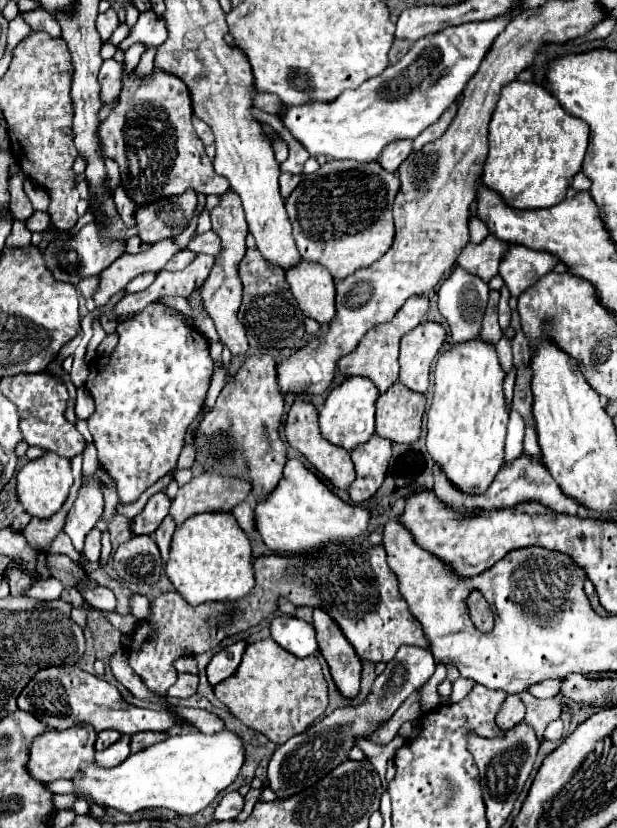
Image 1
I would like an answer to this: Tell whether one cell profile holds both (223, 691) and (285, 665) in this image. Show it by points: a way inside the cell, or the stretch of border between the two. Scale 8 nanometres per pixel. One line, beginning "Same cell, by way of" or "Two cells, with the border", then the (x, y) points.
Same cell, by way of (270, 676)

